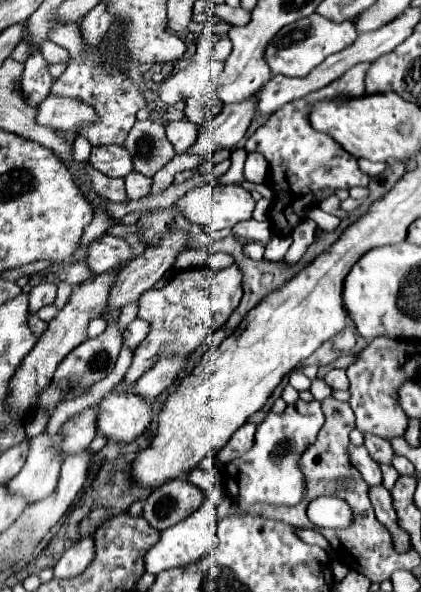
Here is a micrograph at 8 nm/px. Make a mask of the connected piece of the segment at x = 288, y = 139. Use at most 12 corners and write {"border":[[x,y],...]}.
{"border":[[371,63],[275,111],[247,141],[269,163],[271,215],[291,235],[309,209],[369,175],[313,131],[317,101],[357,99]]}

